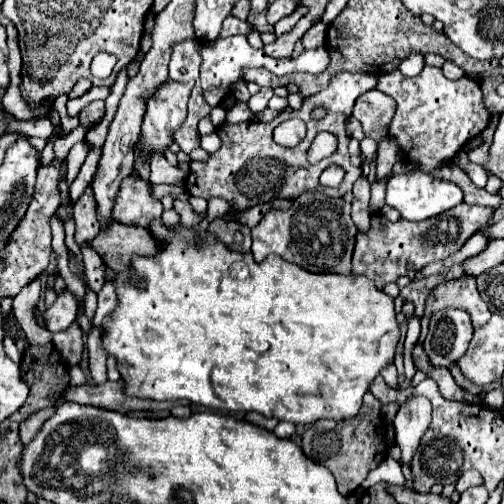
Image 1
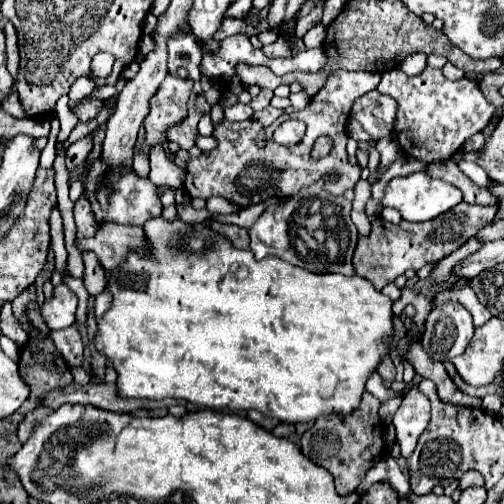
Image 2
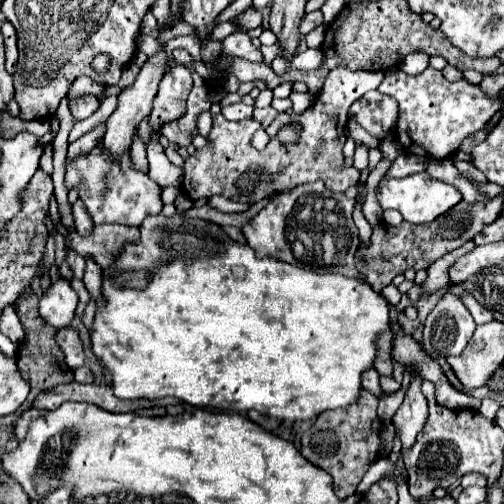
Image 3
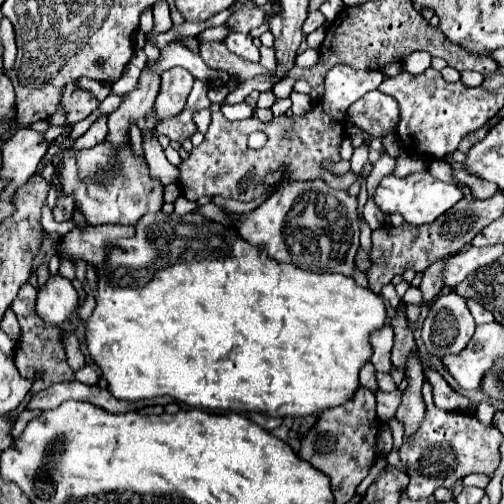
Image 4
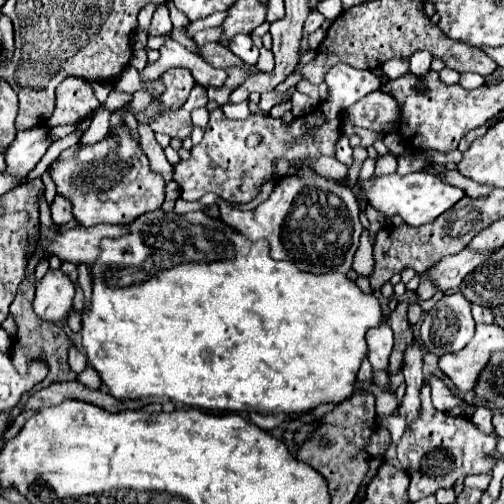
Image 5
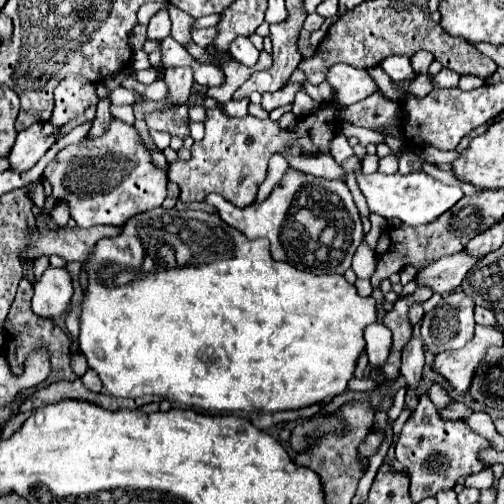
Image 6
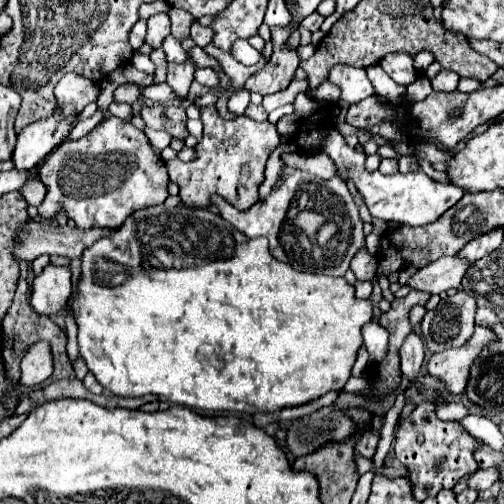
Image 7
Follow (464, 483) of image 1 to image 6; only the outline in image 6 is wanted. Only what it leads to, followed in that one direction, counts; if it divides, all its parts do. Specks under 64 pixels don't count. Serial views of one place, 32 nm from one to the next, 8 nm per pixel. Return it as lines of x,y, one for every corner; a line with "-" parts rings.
488,468
488,470
482,470
478,474
472,474
466,478
466,486
470,488
478,488
478,490
488,490
492,486
492,480
494,480
494,472

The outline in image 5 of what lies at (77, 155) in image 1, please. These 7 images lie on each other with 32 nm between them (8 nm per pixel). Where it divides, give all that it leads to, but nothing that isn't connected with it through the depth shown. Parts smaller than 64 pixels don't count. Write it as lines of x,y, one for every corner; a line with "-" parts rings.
100,104
99,107
96,110
96,116
92,119
90,127
80,139
81,145
93,145
109,133
111,112
106,108
101,108
104,107
103,104

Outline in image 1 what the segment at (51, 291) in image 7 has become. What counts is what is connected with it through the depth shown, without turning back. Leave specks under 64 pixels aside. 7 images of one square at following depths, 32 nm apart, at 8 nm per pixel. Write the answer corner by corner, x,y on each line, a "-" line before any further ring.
64,292
56,298
56,302
44,312
44,322
50,332
62,332
70,328
70,324
76,320
76,300
70,292

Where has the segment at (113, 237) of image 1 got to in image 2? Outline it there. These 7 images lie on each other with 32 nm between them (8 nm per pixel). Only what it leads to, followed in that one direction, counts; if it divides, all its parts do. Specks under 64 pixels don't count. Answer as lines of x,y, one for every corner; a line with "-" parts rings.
112,222
102,224
98,228
96,236
76,240
76,244
82,252
84,250
96,252
100,264
106,270
118,270
132,250
146,250
148,248
144,228
122,226
122,224
112,224

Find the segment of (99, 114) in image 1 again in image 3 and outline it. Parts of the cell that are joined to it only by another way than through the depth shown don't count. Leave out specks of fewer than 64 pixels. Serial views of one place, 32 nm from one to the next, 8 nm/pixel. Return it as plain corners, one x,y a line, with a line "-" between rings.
82,96
70,102
70,110
76,116
76,120
84,120
88,116
92,116
100,106
100,100
96,96

